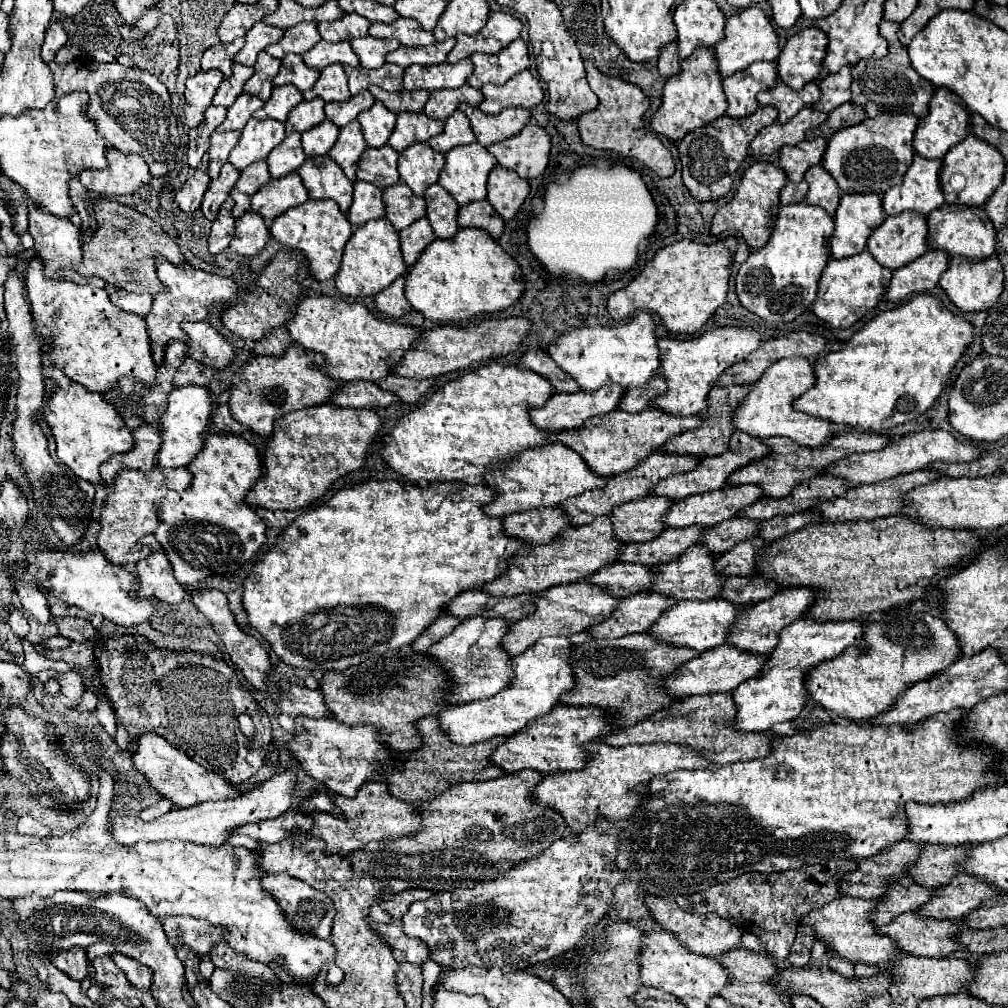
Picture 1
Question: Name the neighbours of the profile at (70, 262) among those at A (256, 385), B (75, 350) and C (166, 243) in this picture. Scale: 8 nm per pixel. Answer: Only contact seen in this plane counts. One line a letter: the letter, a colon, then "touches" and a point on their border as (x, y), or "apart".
A: apart
B: touches (64, 277)
C: touches (82, 261)

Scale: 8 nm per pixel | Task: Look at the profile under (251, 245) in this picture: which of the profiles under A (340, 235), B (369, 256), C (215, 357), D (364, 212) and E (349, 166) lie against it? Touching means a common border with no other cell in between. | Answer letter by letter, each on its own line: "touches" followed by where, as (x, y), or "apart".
A: touches (270, 231)
B: apart
C: apart
D: apart
E: apart

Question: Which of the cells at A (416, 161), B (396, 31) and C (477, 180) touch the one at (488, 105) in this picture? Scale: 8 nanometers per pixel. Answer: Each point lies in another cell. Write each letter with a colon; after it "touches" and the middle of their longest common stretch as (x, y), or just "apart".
A: apart
B: apart
C: apart

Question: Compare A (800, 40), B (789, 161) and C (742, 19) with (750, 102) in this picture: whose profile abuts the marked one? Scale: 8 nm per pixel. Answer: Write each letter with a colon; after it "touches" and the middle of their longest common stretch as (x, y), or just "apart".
A: touches (777, 71)
B: apart
C: touches (749, 65)

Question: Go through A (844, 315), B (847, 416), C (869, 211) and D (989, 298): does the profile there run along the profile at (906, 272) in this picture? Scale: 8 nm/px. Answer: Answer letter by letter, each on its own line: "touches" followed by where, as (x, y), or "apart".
A: touches (885, 290)
B: touches (913, 295)
C: apart
D: touches (944, 271)

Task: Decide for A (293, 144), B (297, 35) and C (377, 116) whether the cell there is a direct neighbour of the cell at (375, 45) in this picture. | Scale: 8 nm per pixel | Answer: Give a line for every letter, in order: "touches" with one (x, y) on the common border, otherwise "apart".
A: apart
B: apart
C: apart

